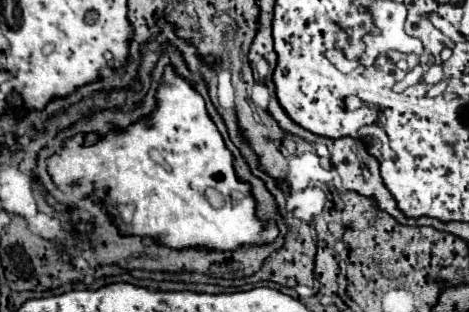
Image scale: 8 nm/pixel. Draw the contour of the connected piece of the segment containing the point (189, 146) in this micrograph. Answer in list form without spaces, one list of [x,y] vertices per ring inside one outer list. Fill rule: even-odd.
[[[168,67],[164,71],[164,81],[156,93],[158,109],[154,115],[154,123],[148,125],[140,121],[130,125],[124,133],[110,133],[94,147],[82,147],[82,137],[74,137],[66,143],[66,147],[54,155],[48,163],[48,171],[58,187],[78,185],[82,191],[92,191],[94,187],[106,187],[108,197],[114,201],[128,201],[134,205],[134,231],[138,235],[156,237],[162,245],[184,249],[194,245],[204,245],[220,251],[232,251],[238,245],[250,243],[268,243],[278,235],[274,221],[264,229],[264,223],[254,217],[254,197],[250,195],[250,185],[244,185],[236,179],[232,169],[232,155],[224,145],[224,139],[216,131],[214,123],[210,121],[204,99],[180,77],[172,73]],[[206,189],[218,189],[226,205],[214,209],[206,205]]]

